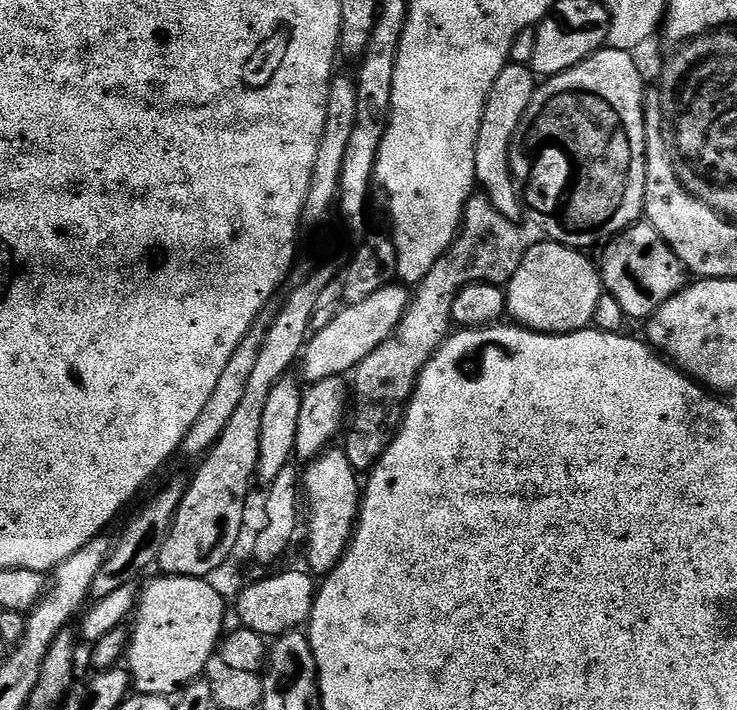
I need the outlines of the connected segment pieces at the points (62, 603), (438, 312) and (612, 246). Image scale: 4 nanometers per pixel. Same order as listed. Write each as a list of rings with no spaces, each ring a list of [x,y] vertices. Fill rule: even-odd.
[[[107,535],[95,536],[87,546],[78,554],[70,554],[66,562],[62,562],[51,573],[50,587],[36,607],[27,613],[24,624],[24,640],[28,644],[41,644],[47,646],[59,632],[65,631],[72,618],[85,607],[92,593],[94,578],[98,578],[98,570],[108,561],[108,555],[112,553],[113,541],[107,540]]]
[[[473,194],[464,207],[464,218],[457,231],[456,239],[452,241],[446,254],[442,254],[442,258],[438,258],[438,262],[430,266],[430,274],[426,274],[426,278],[422,278],[419,284],[415,285],[414,295],[408,307],[404,309],[404,317],[392,331],[392,336],[386,338],[382,346],[375,348],[354,369],[352,382],[350,380],[350,423],[346,428],[348,437],[342,441],[342,447],[346,458],[350,460],[350,466],[355,468],[357,473],[364,474],[371,470],[381,454],[388,449],[388,443],[396,437],[400,422],[404,419],[404,409],[412,398],[412,391],[416,388],[416,380],[420,377],[421,370],[450,335],[450,329],[454,324],[451,307],[454,306],[456,295],[470,284],[504,286],[514,278],[526,251],[526,243],[524,244],[516,227],[518,226],[515,221],[508,219],[505,214],[500,214],[494,208],[490,197],[485,194]]]
[[[650,223],[633,224],[615,237],[604,250],[604,261],[598,264],[602,288],[605,293],[618,298],[618,306],[622,306],[625,317],[632,319],[633,316],[640,322],[647,321],[660,309],[662,302],[686,286],[684,263],[672,253],[671,246]]]

